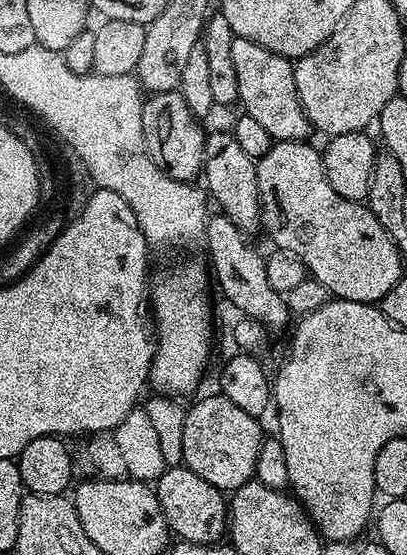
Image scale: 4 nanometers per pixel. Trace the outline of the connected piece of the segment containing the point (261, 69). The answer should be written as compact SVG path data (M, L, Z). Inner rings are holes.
M236 37L232 41L232 65L236 69L238 103L241 110L252 116L274 140L302 141L309 136L306 134L311 134L310 122L296 93L294 63L291 60L256 45L256 41Z

